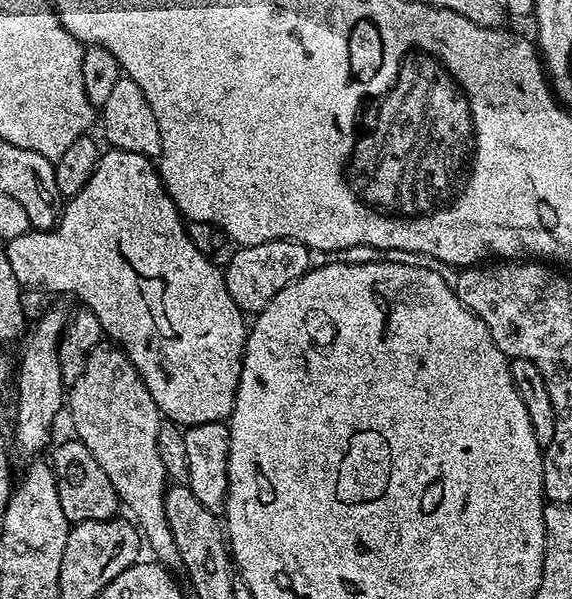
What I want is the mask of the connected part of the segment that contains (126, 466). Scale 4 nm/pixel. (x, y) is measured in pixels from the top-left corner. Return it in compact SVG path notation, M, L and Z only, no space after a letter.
M101 344L92 349L87 355L82 376L70 387L67 410L71 412L71 422L76 432L74 435L83 441L93 456L97 458L101 468L105 469L106 475L109 476L119 496L120 503L125 510L128 509L133 514L131 516L143 535L146 547L148 544L153 552L152 557L160 565L168 568L178 567L181 564L180 552L177 550L176 540L173 539L165 510L164 498L167 495L169 479L157 449L157 432L160 431L163 417L143 377L122 349L109 344Z

